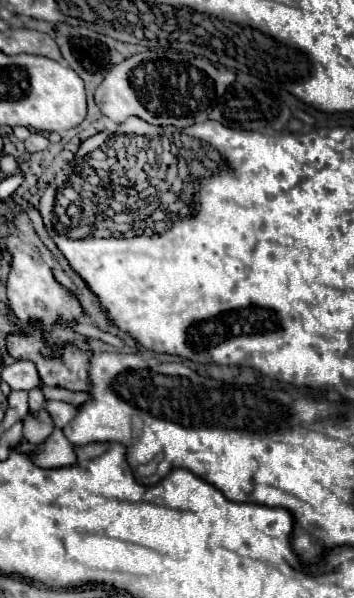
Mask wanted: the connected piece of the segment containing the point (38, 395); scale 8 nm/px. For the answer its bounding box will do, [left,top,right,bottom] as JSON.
[29,389,45,413]

